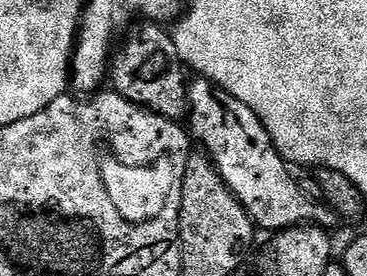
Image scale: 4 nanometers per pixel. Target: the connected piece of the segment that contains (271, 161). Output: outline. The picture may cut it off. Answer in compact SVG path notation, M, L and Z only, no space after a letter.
M210 81L194 82L189 85L187 132L196 144L198 141L205 148L204 156L217 168L223 183L247 211L254 226L272 231L294 229L297 225L329 227L335 221L333 210L328 204L303 195L298 178L289 174L290 166L279 155L255 111Z

